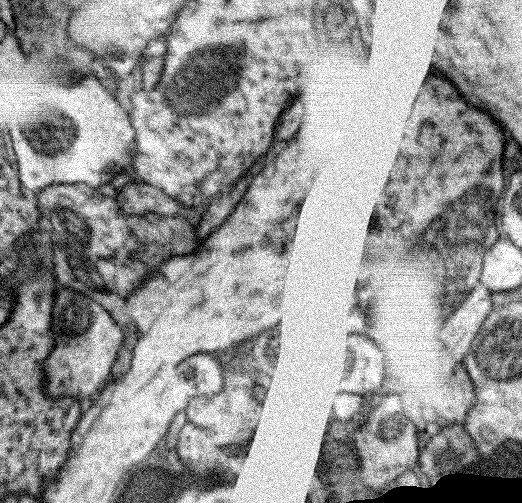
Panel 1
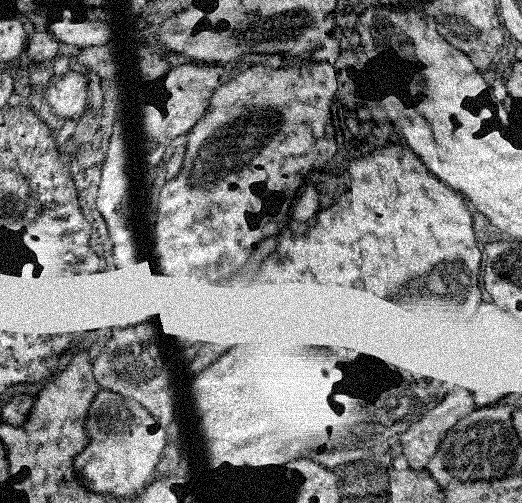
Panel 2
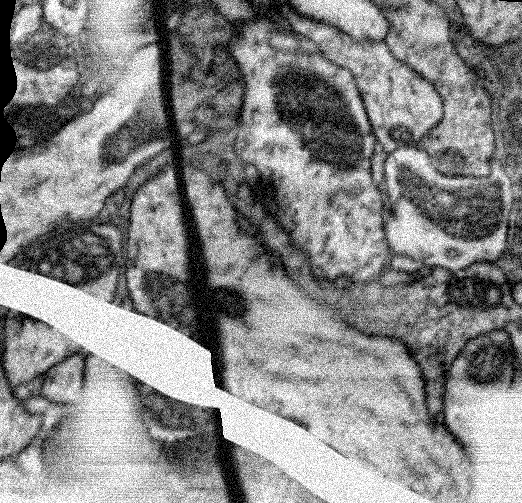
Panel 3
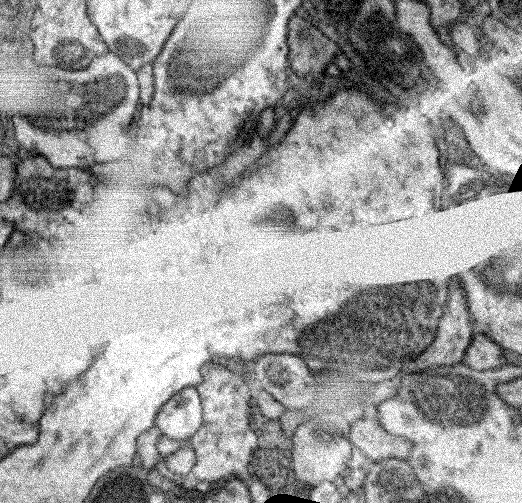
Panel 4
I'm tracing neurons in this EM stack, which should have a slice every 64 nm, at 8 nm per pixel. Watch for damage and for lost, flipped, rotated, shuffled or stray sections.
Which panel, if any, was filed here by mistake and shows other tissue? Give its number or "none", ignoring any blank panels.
none

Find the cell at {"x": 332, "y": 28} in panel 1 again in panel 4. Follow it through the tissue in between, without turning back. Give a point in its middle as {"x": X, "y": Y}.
{"x": 310, "y": 51}

